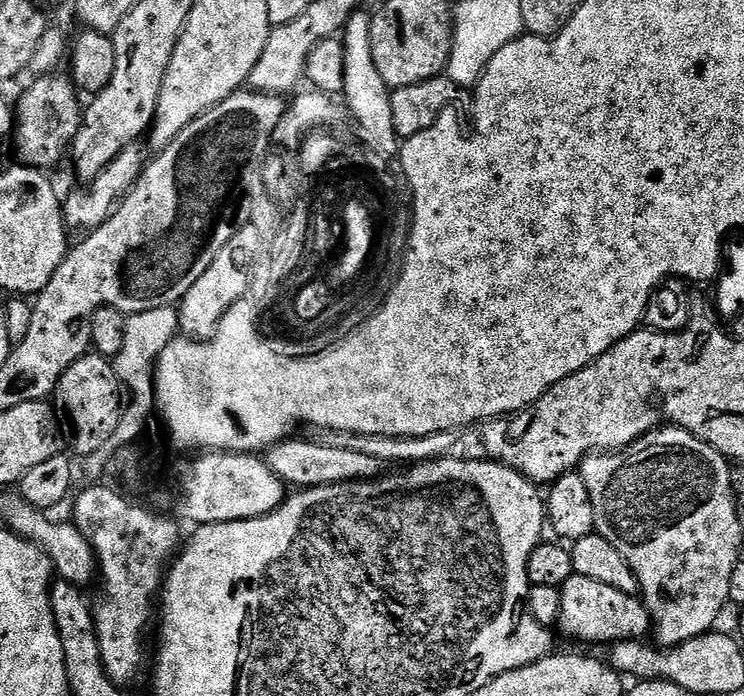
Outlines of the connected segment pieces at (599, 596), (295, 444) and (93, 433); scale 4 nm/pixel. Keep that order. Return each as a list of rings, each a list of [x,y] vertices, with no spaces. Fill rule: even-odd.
[[[575,574],[558,589],[561,600],[558,628],[570,639],[581,640],[584,644],[611,646],[622,640],[640,640],[649,635],[650,621],[643,599],[622,594],[622,590],[614,590],[614,586],[594,582],[594,578]]]
[[[296,439],[283,440],[282,443],[269,448],[266,453],[268,467],[285,485],[303,490],[321,488],[327,484],[345,484],[351,480],[375,480],[381,475],[382,462],[378,458],[358,454],[355,450],[334,450],[334,446],[326,446],[322,442],[311,444],[308,440]]]
[[[85,354],[64,371],[60,381],[56,383],[55,395],[60,396],[59,407],[62,412],[64,407],[65,414],[72,419],[72,432],[76,435],[72,440],[75,454],[94,454],[110,441],[120,420],[120,394],[122,395],[122,385],[115,376],[113,361],[107,356]]]

